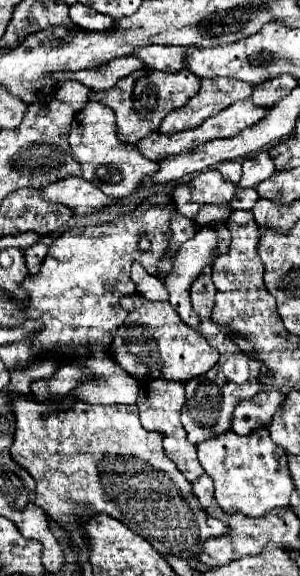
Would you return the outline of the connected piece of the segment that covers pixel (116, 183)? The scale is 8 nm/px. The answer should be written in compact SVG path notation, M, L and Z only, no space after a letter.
M96 101L88 103L74 117L68 141L72 147L72 157L82 165L84 179L96 185L108 197L114 197L114 199L130 197L144 183L144 179L158 173L158 165L154 165L152 161L146 161L142 153L138 153L136 145L120 141L114 111L106 105L98 105Z

